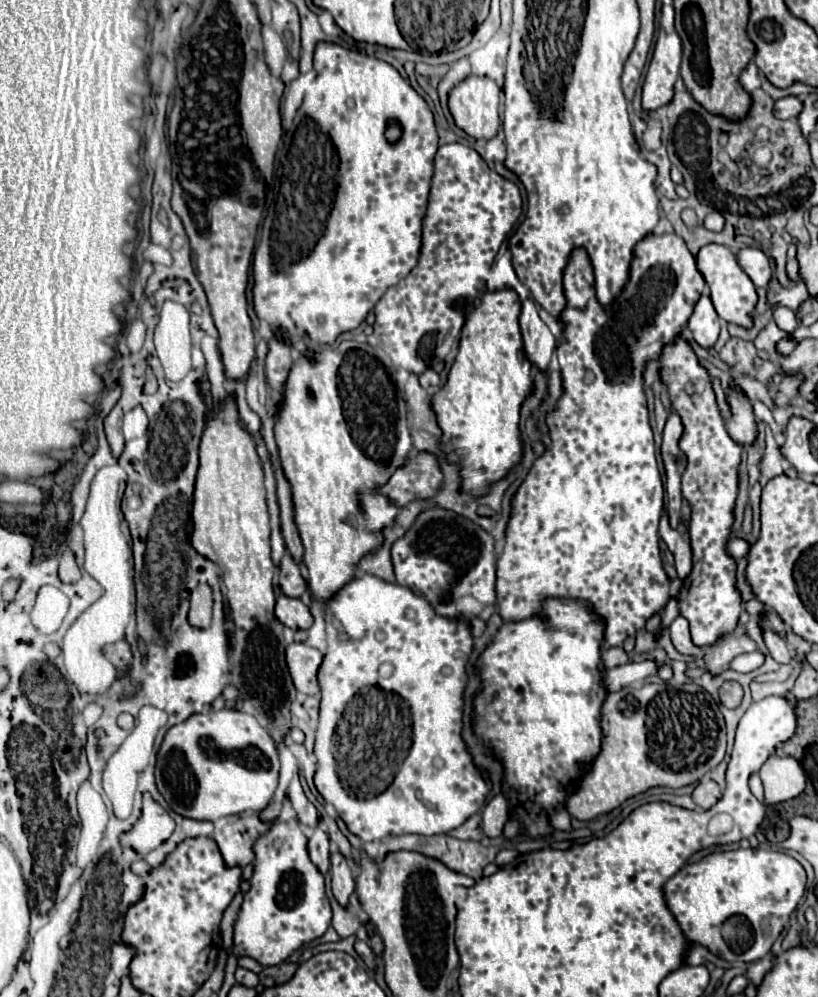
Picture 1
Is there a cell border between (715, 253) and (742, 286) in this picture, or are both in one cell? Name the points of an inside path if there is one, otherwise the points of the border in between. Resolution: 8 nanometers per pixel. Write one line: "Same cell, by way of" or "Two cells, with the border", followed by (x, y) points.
Same cell, by way of (744, 285)

